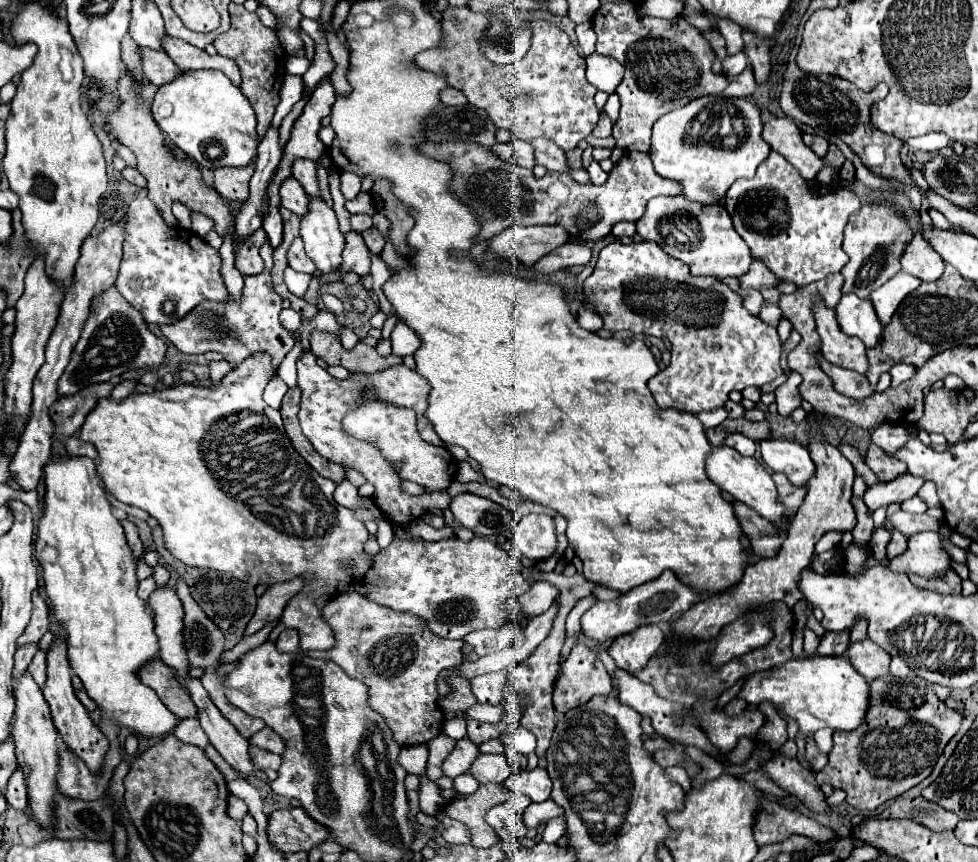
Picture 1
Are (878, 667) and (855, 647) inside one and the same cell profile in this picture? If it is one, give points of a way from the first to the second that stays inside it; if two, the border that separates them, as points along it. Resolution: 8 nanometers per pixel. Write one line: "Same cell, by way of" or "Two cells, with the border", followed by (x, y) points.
Same cell, by way of (864, 660)

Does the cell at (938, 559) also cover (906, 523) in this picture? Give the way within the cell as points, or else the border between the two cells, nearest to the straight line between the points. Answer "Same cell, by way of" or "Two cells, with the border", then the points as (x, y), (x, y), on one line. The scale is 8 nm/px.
Two cells, with the border (907, 537), (925, 531), (939, 532)

